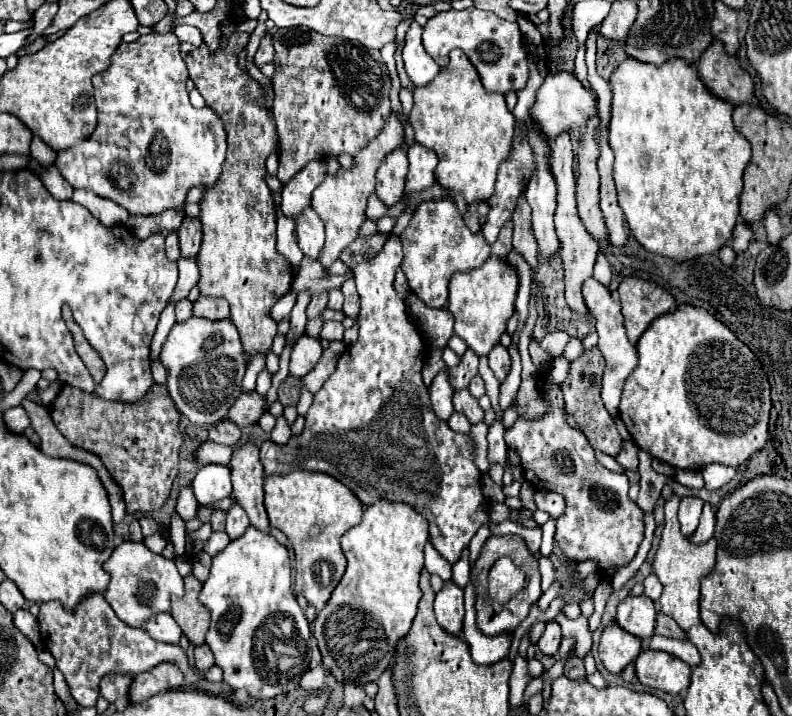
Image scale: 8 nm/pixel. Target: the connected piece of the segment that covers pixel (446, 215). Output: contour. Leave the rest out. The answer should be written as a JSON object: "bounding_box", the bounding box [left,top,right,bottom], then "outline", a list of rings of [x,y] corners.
{"bounding_box":[400,199,490,309],"outline":[[[450,199],[424,201],[414,211],[408,227],[400,235],[404,259],[402,267],[412,293],[416,293],[428,307],[442,309],[448,301],[448,281],[454,273],[472,271],[484,265],[490,257],[490,245],[482,233],[474,235],[460,217],[456,205]]]}

